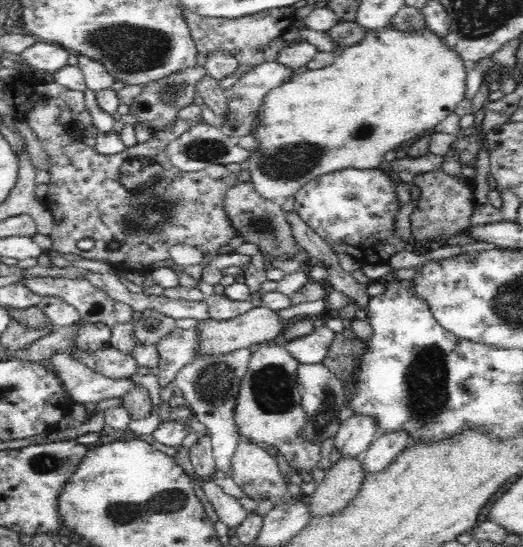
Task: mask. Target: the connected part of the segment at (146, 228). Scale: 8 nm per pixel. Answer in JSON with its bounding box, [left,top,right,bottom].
[26,98,239,280]

